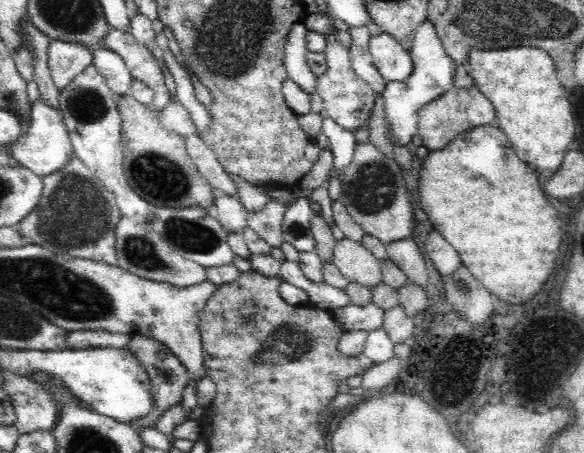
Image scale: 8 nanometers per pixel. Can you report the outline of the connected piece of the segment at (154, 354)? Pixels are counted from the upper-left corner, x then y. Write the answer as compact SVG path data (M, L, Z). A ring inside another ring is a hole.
M141 335L137 338L131 338L130 343L126 346L131 351L133 356L139 359L141 362L141 366L145 369L145 372L149 374L149 378L151 378L151 386L153 386L153 399L155 403L155 407L153 407L153 413L149 415L149 417L145 417L145 419L141 419L141 421L137 421L137 423L133 423L135 427L149 427L149 425L155 425L155 421L157 421L157 417L165 411L165 409L169 409L179 401L182 401L182 392L183 388L190 381L189 374L187 369L181 364L181 360L177 358L167 347L163 347L163 344L159 344L159 342L155 342L151 337L144 337Z

